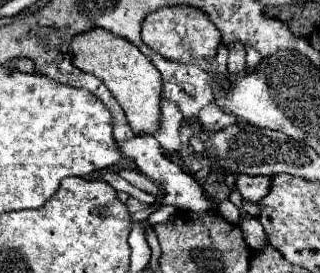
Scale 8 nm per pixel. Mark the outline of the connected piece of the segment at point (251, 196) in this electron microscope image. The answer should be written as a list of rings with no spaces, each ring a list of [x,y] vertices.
[[[236,174],[236,190],[240,196],[248,202],[260,202],[270,190],[270,178],[268,176],[248,176],[248,174]]]

